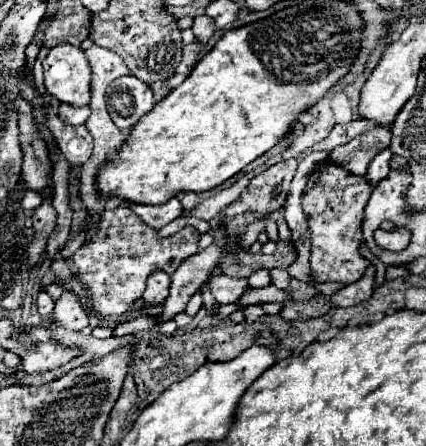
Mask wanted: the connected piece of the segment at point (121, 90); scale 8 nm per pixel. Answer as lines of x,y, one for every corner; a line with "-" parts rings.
128,74
114,80
108,86
106,102
114,124
120,130
126,130
134,126
146,112
152,110
152,106
156,104
156,98
142,80

